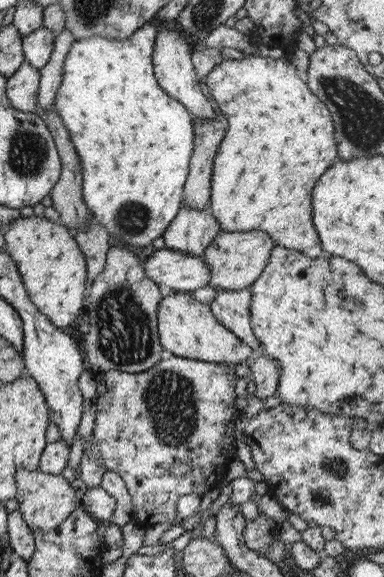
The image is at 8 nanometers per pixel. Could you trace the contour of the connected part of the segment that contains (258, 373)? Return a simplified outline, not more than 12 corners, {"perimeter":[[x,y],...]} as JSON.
{"perimeter":[[271,357],[249,369],[248,397],[263,401],[275,393],[279,372]]}

